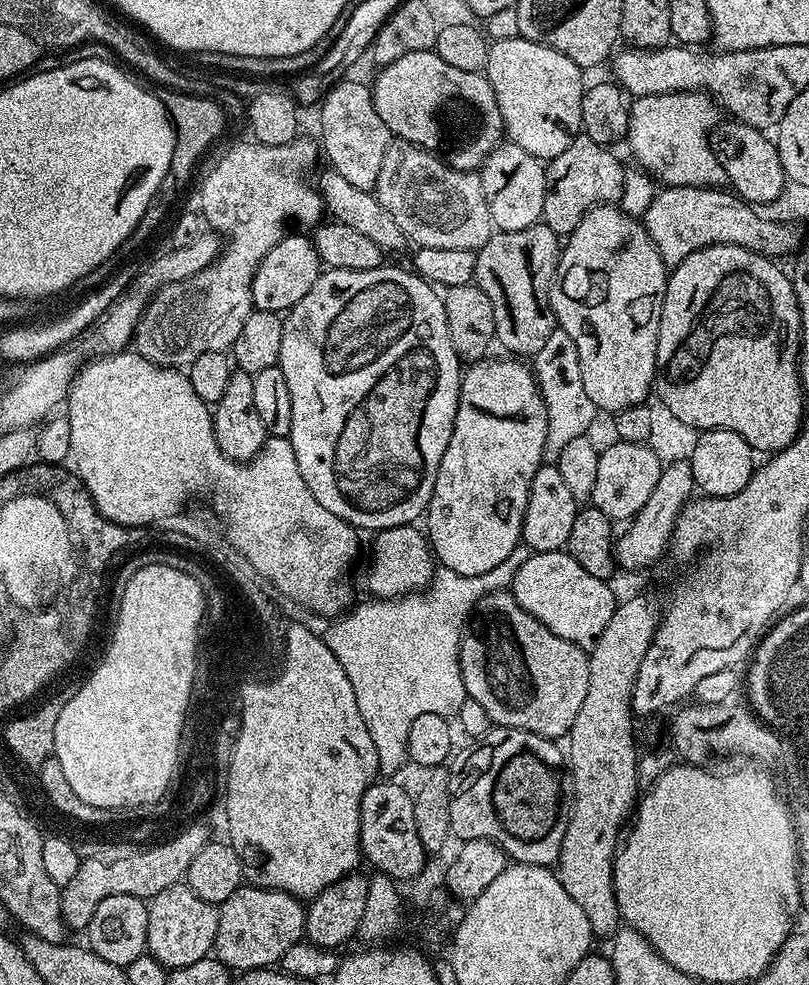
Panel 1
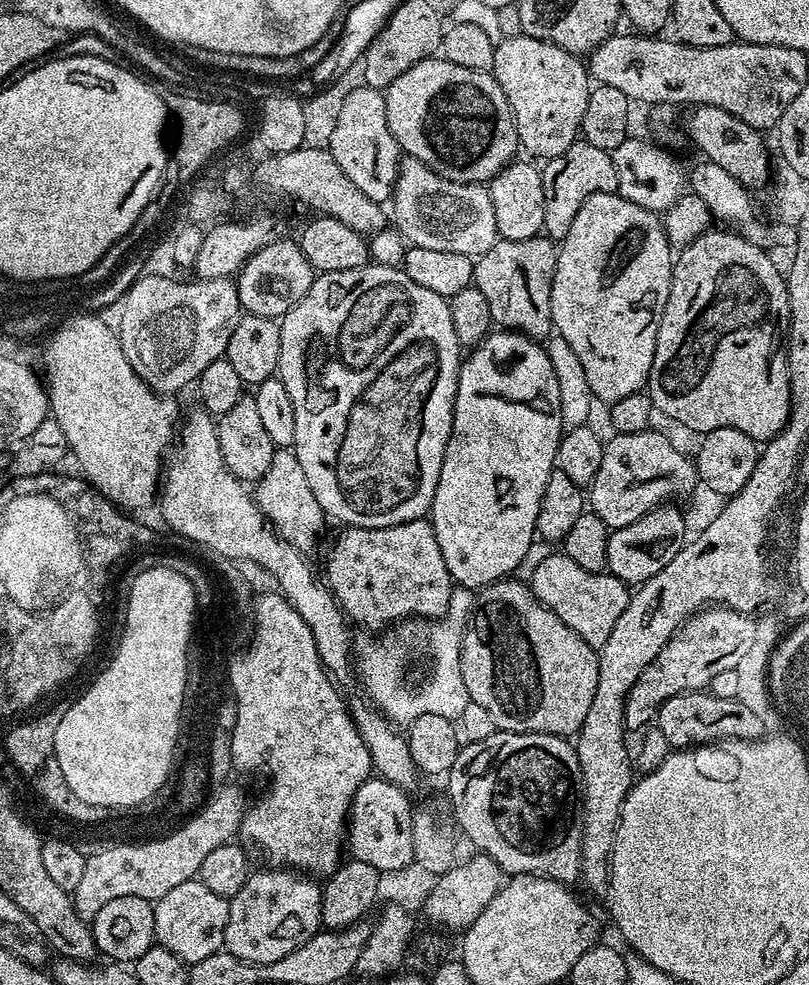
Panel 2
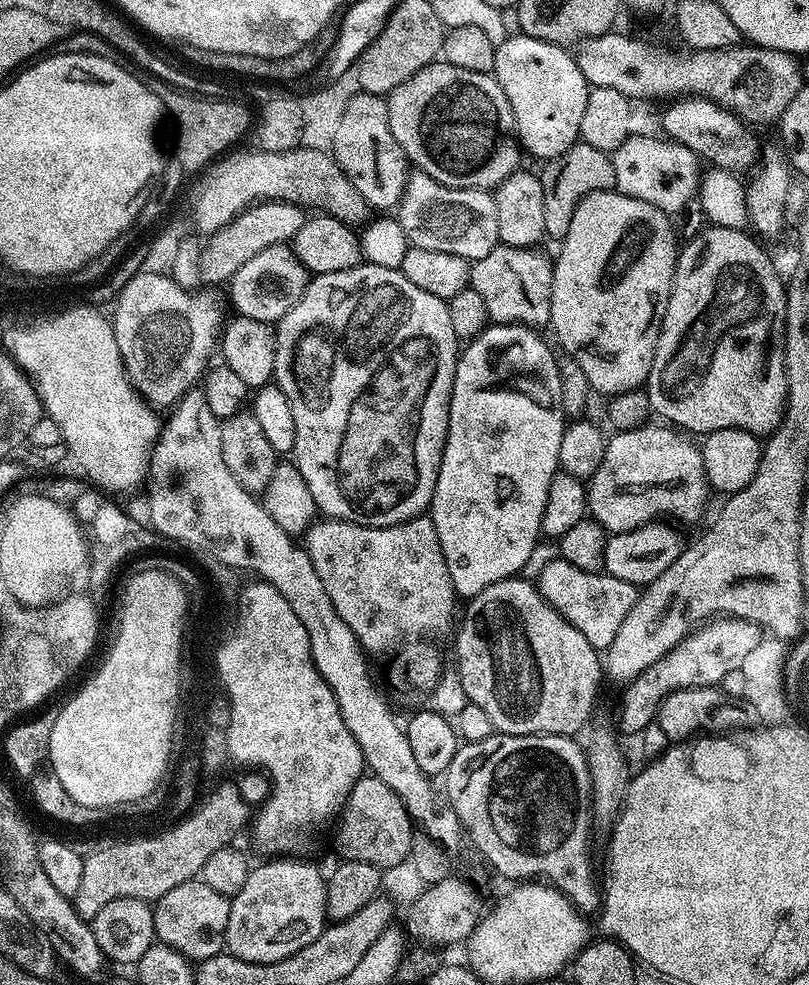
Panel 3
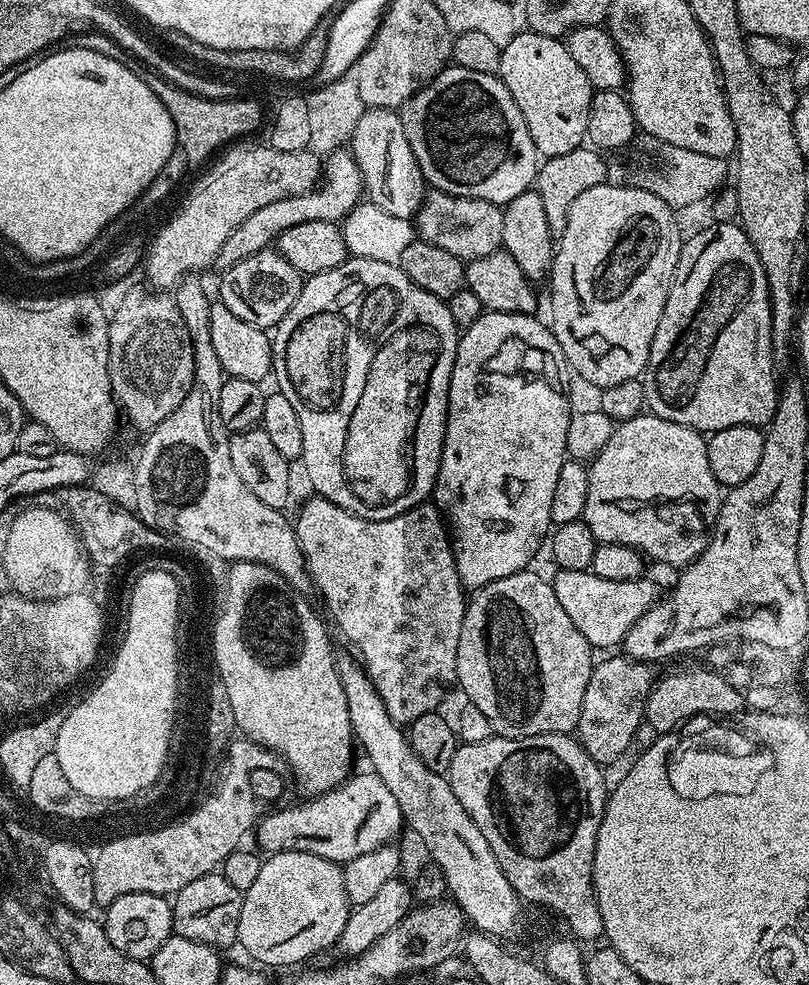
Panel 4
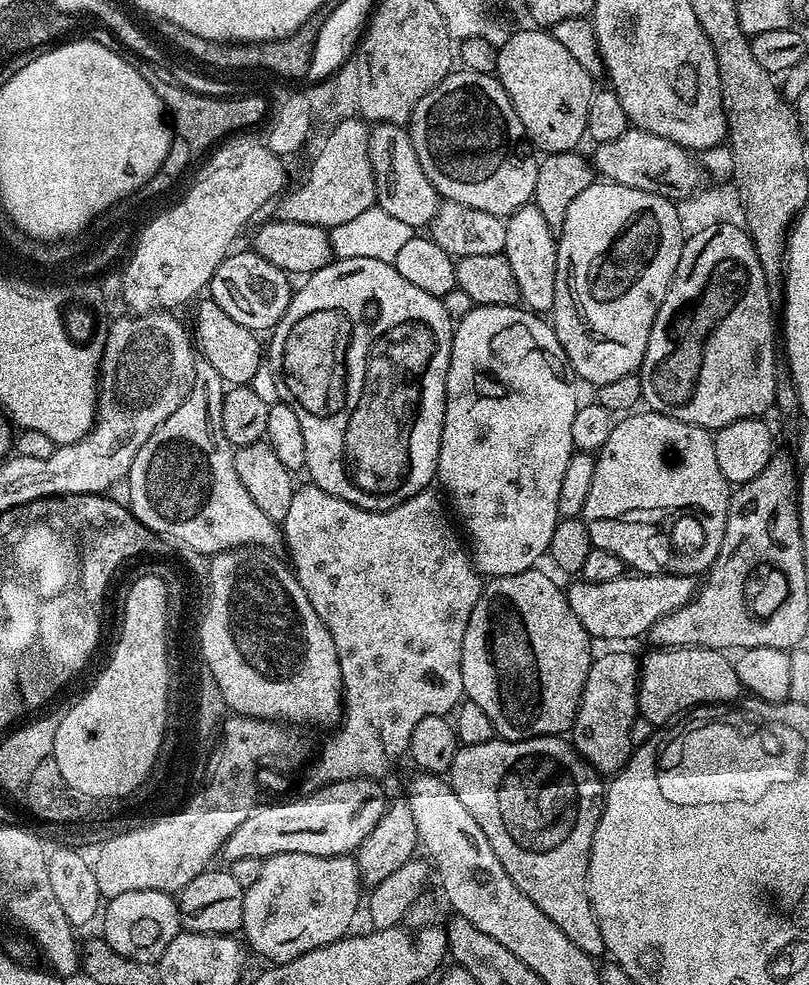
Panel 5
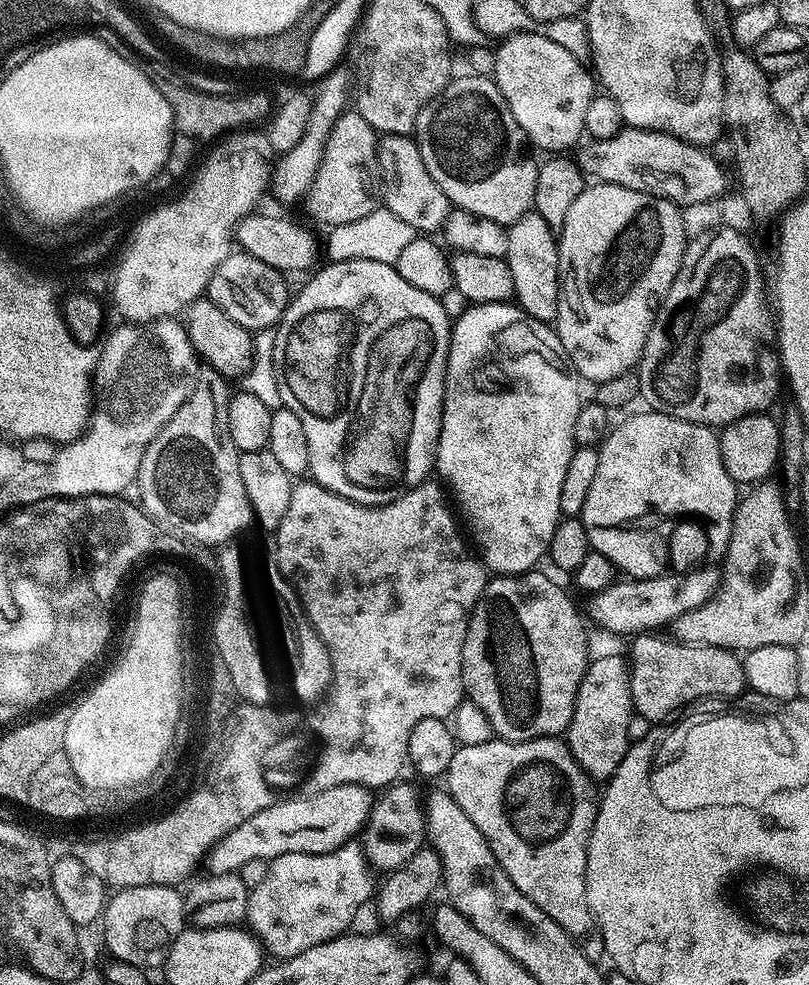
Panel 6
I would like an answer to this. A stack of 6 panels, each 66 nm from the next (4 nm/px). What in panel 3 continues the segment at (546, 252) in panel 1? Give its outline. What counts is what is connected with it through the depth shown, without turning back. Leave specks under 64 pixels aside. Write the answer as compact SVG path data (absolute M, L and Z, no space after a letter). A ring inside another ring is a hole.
M499 243L494 250L490 250L490 254L486 254L486 258L477 260L471 265L470 286L474 290L478 290L478 295L480 295L483 300L485 300L489 321L498 324L525 324L527 328L535 328L537 330L540 330L543 329L543 324L545 327L545 325L547 325L552 318L552 315L550 314L550 306L552 305L552 266L553 261L549 259L549 257L547 260L547 258L544 257L542 253L540 253L540 250L533 250L530 248L515 248L509 244Z

